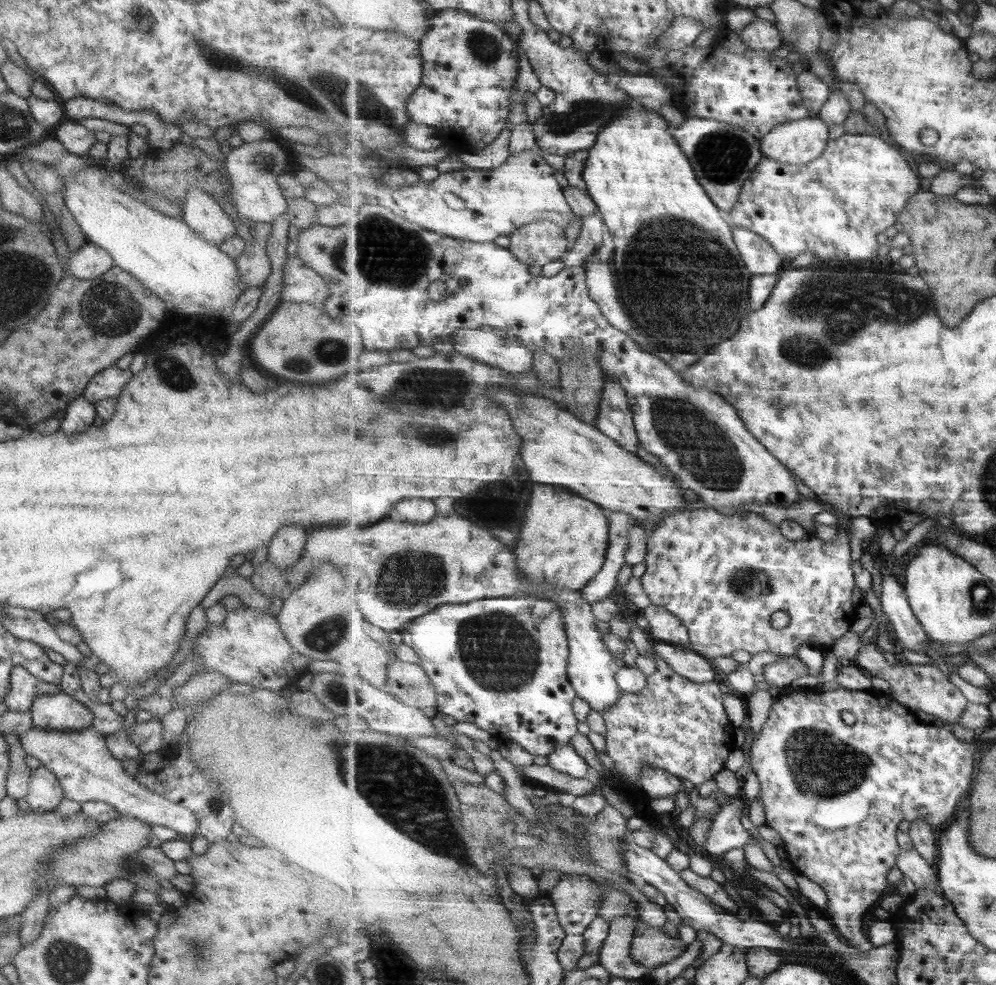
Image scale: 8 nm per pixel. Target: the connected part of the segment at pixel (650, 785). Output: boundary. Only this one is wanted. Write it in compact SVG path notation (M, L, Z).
M654 765L643 768L640 788L650 799L676 798L680 792L687 792L679 776Z

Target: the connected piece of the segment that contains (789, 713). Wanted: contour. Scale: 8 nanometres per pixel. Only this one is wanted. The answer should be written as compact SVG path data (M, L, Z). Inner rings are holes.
M819 688L784 689L784 694L780 700L774 703L771 709L770 721L764 725L762 735L759 740L755 740L752 745L752 760L755 772L761 782L760 802L766 808L767 824L774 828L784 838L784 845L790 855L796 870L812 881L822 886L830 898L830 907L827 912L837 928L838 934L850 943L852 948L860 952L868 952L875 949L870 941L868 926L864 923L864 917L891 891L890 871L899 866L899 858L903 853L898 842L898 830L903 822L914 823L917 820L927 820L936 828L945 829L955 820L954 808L958 802L964 798L964 794L972 788L974 774L976 774L976 762L978 762L978 746L975 743L968 743L956 736L948 726L938 728L911 708L904 706L898 699L889 694L871 691L850 691L847 689L834 690L833 692L820 692ZM842 711L851 711L857 717L857 723L853 726L844 724L841 719Z

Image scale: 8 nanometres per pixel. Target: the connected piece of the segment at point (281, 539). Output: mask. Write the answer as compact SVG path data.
M302 525L281 526L268 544L268 561L272 561L279 569L290 568L304 552L307 533Z

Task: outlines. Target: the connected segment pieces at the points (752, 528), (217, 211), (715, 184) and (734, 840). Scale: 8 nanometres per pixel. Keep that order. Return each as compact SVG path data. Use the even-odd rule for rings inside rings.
M696 505L684 511L670 514L652 531L649 537L649 553L647 556L648 569L641 578L644 581L647 593L651 596L652 604L656 606L663 606L670 612L675 613L684 621L689 631L691 632L692 650L700 653L708 660L713 660L722 657L732 657L734 652L738 650L748 651L752 655L774 652L776 654L784 654L784 657L797 656L800 648L804 643L816 645L819 649L830 650L833 644L846 636L852 630L852 623L857 619L858 607L854 602L854 593L857 587L856 573L854 568L853 546L851 545L851 535L849 528L848 517L840 517L838 524L839 539L834 543L826 543L814 534L808 536L806 539L798 542L790 540L781 529L780 526L772 524L766 520L762 515L758 516L755 512L748 512L745 517L740 515L720 514L718 509L705 505ZM784 610L792 618L792 621L787 627L783 629L776 629L772 626L772 616L776 612Z
M200 189L186 192L182 220L200 237L214 245L222 245L228 238L236 237L235 222L214 197Z
M705 118L685 119L673 135L692 161L701 184L712 200L727 215L736 210L744 186L759 168L760 161L765 158L761 139L740 126Z
M743 794L734 797L732 804L722 807L720 814L716 816L715 827L710 831L704 853L722 856L734 848L747 848L754 835L744 828L742 822L746 808L749 806Z

